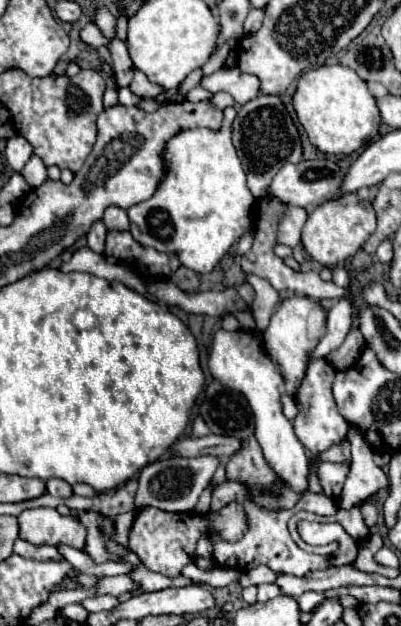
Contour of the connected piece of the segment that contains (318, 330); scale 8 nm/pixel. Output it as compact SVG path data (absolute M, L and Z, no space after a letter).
M310 297L284 299L278 311L272 315L270 325L264 331L262 339L264 339L266 351L272 355L272 359L280 367L280 373L286 385L286 393L290 397L294 397L294 393L298 391L298 385L306 375L310 355L316 349L318 341L324 337L324 333L326 333L326 309L316 299L310 299Z

